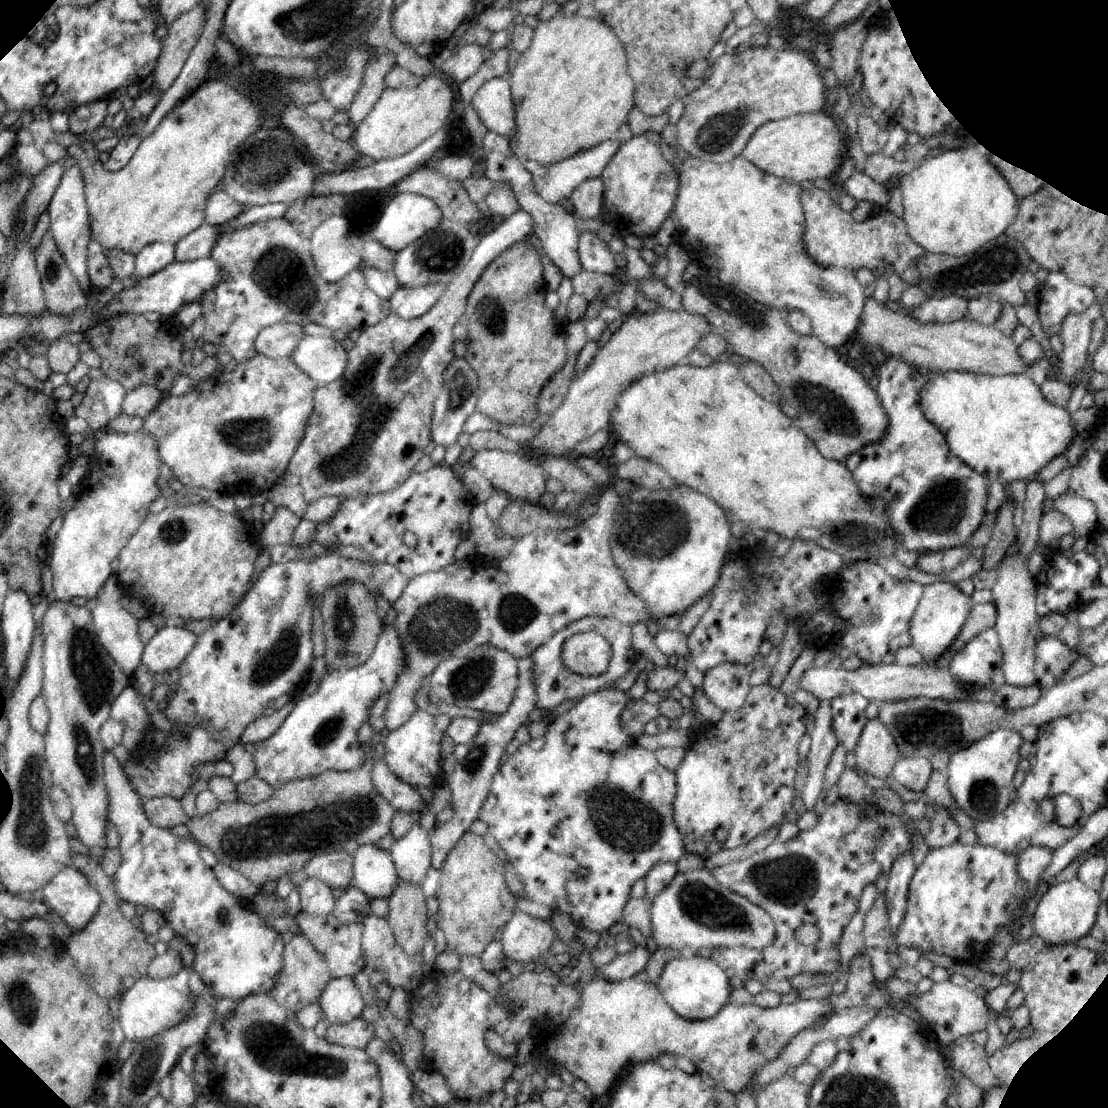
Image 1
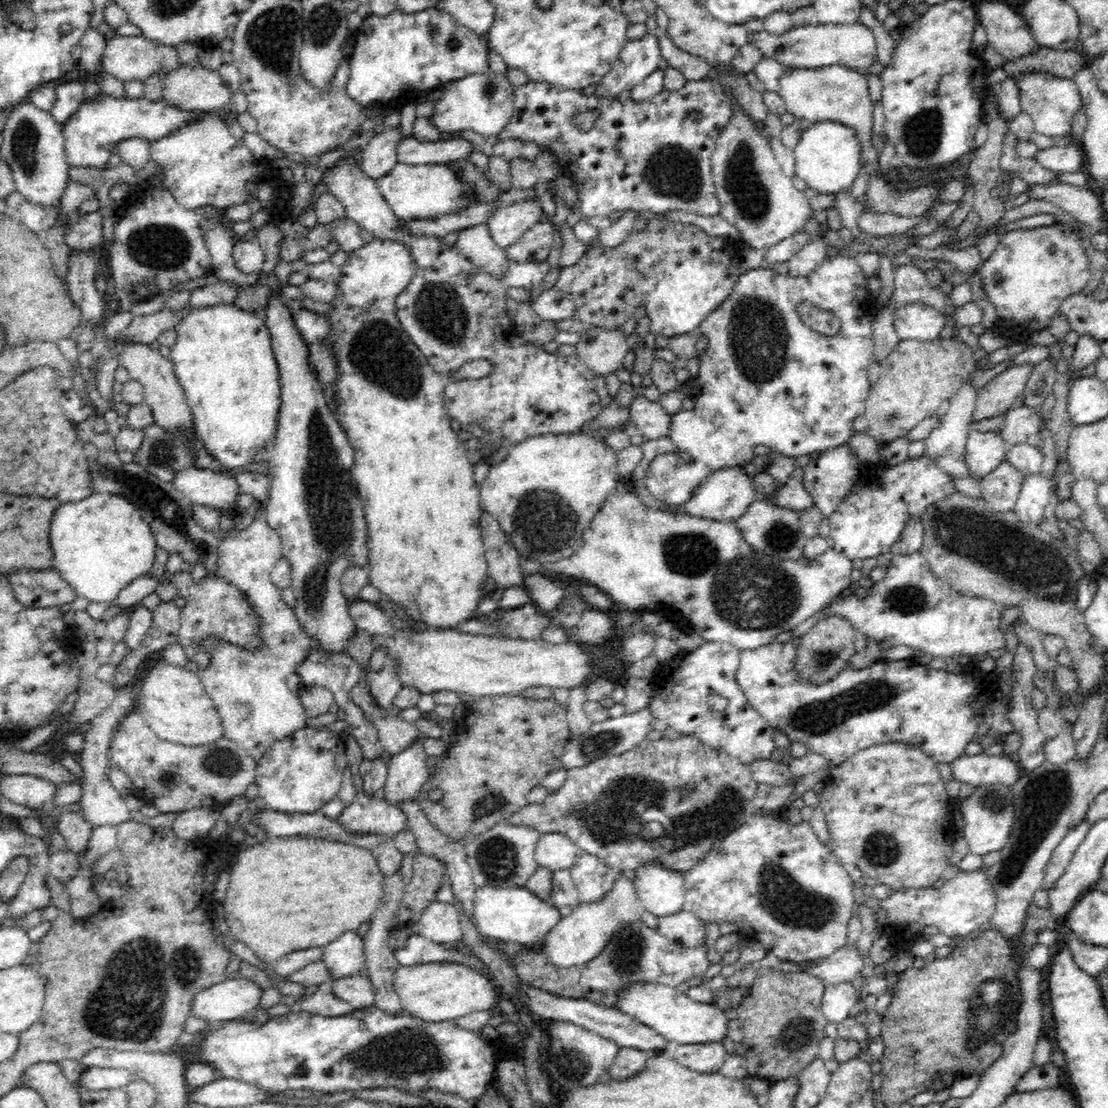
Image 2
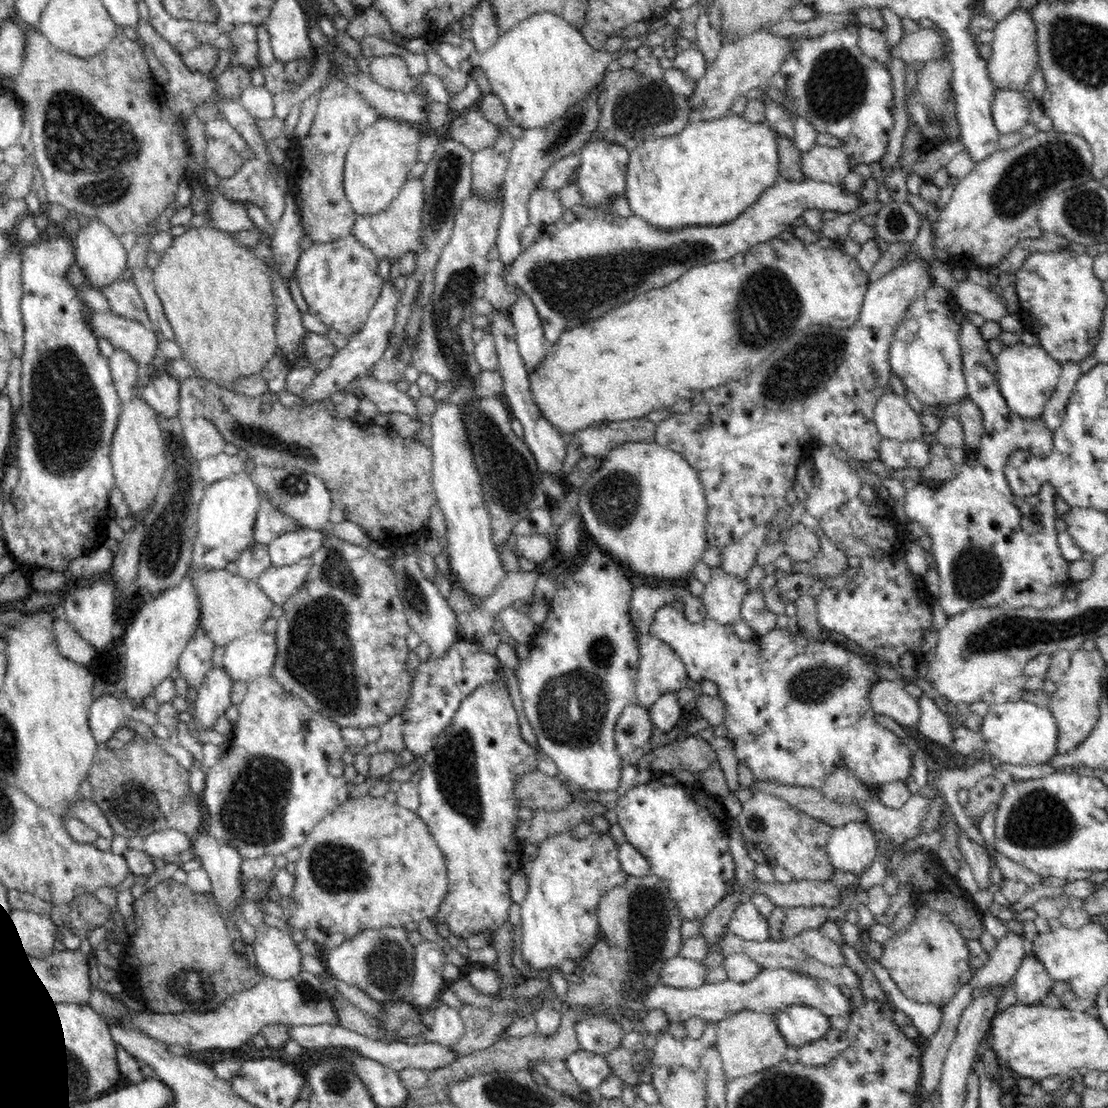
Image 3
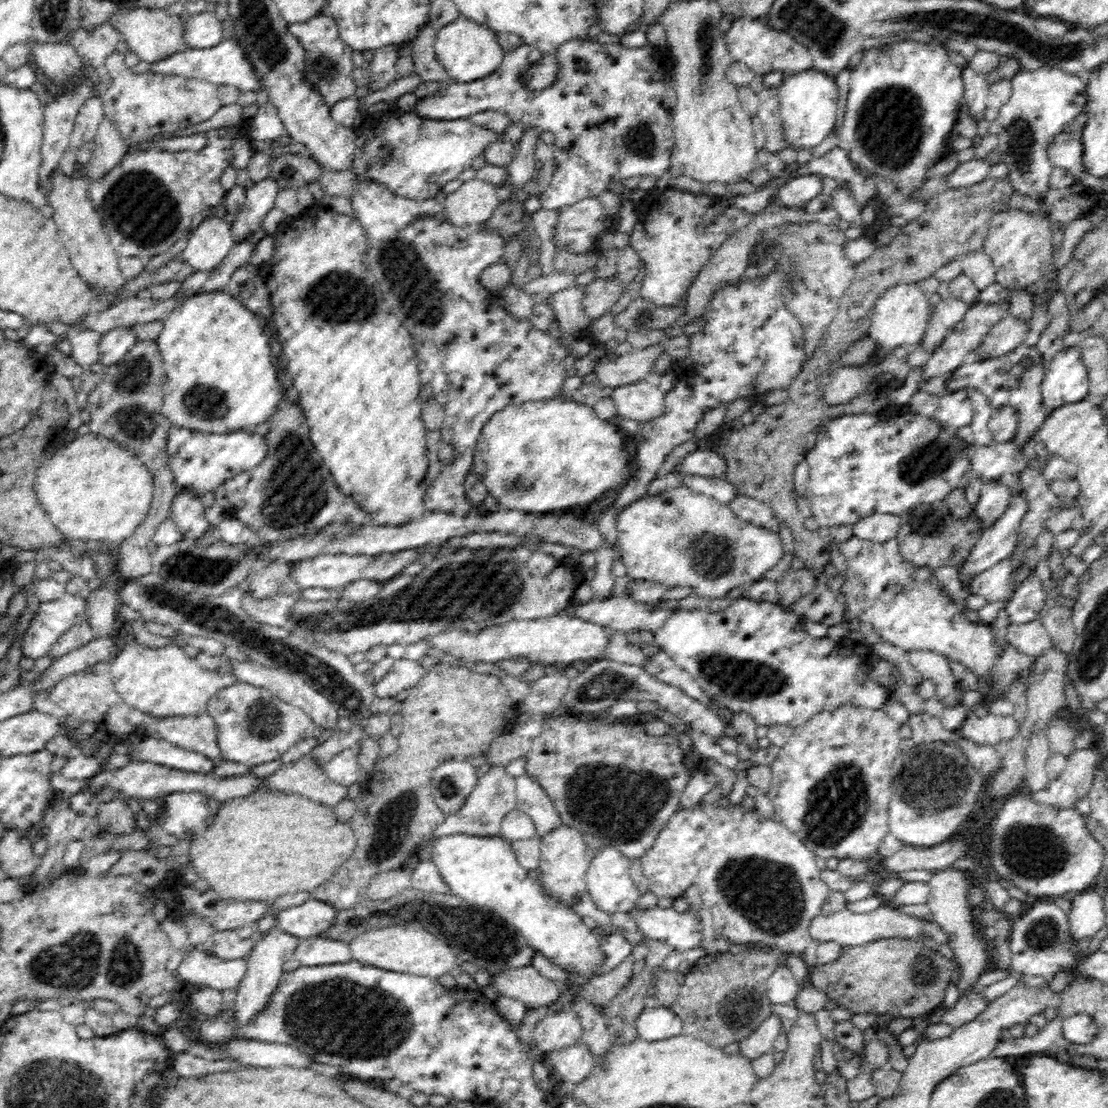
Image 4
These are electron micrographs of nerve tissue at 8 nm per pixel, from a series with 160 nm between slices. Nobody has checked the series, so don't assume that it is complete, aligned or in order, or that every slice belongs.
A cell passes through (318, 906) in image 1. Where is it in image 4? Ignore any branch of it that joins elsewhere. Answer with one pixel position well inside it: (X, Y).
(994, 499)

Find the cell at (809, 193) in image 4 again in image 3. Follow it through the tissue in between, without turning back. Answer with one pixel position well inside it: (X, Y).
(933, 725)

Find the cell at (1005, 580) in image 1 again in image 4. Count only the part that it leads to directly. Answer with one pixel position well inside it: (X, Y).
(383, 66)

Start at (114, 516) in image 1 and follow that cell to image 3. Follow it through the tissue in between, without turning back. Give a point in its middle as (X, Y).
(278, 957)

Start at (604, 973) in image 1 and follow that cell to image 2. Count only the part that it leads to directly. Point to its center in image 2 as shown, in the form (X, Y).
(889, 225)

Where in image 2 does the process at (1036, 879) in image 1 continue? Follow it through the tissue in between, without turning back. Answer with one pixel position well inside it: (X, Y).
(473, 10)

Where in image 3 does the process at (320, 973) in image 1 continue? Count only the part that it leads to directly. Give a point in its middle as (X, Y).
(749, 1043)

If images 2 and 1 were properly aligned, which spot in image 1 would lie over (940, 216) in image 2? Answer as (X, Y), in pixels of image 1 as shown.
(572, 1032)

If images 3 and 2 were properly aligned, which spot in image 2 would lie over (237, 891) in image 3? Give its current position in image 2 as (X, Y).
(896, 944)

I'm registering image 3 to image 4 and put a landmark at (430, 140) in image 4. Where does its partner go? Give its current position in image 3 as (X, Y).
(944, 368)

